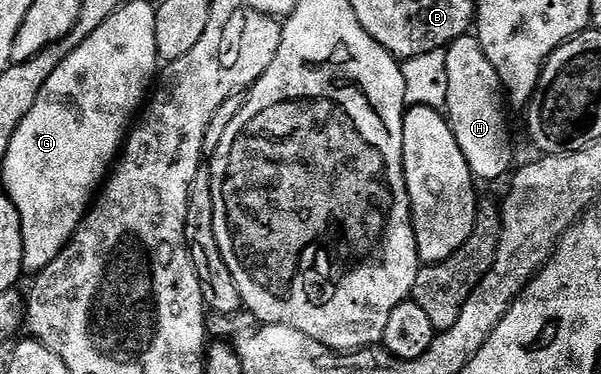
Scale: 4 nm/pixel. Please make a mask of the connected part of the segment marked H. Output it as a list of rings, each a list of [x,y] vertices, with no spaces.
[[[472,34],[450,44],[446,56],[448,92],[444,112],[455,141],[475,179],[496,180],[506,176],[512,168],[512,144],[506,135],[506,106],[497,71]]]

